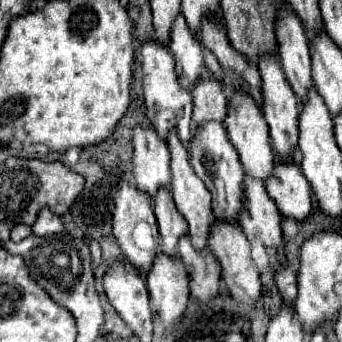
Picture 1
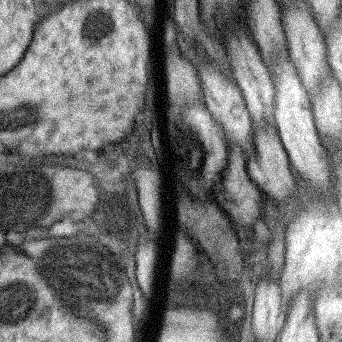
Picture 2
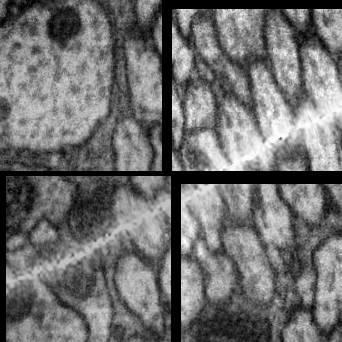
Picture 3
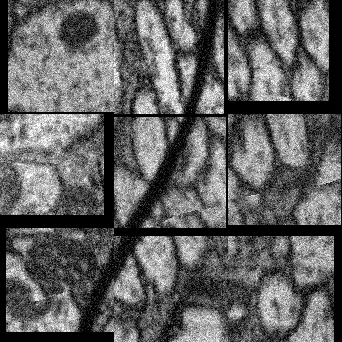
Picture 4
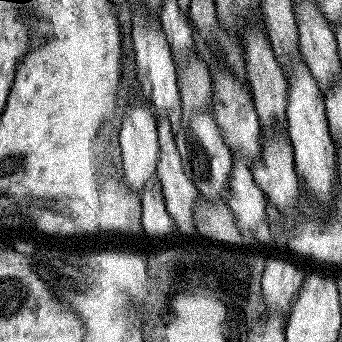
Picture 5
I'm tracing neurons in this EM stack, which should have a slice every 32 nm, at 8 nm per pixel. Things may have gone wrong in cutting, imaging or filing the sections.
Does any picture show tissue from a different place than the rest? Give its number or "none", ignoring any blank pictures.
none

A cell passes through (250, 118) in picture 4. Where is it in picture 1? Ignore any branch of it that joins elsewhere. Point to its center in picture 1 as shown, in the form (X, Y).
(289, 189)

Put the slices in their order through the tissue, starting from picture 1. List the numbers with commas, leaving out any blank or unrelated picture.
1, 3, 5, 2, 4

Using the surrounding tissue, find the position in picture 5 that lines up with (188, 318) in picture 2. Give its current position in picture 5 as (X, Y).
(198, 278)

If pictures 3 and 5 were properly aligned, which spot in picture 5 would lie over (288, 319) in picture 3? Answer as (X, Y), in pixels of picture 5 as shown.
(268, 266)

